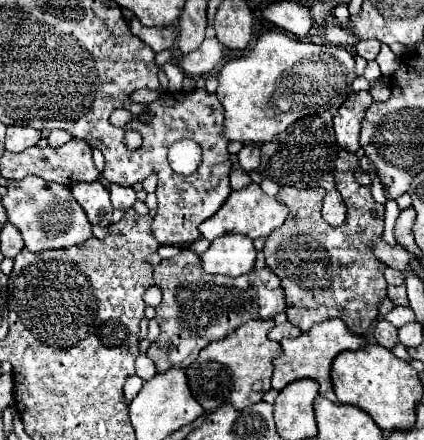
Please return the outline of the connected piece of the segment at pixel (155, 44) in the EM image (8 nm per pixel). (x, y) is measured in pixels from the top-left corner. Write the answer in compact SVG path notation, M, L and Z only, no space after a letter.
M133 19L129 23L129 27L131 27L131 33L135 37L139 37L145 45L149 45L155 53L171 49L175 45L175 39L177 39L177 27L173 27L173 25L169 25L169 27L145 27L137 19Z

